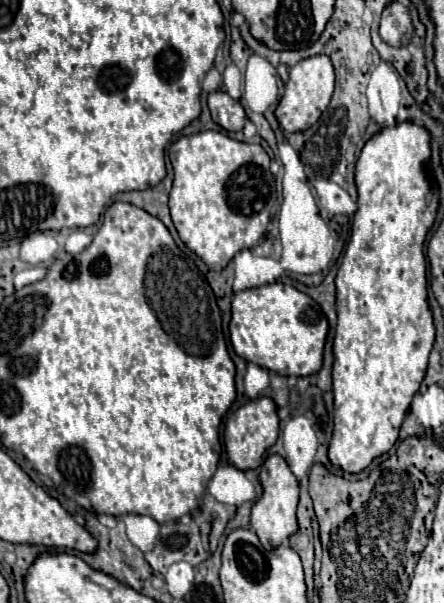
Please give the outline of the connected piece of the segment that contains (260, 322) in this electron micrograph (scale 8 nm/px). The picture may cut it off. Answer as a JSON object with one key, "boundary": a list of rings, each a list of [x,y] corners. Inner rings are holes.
{"boundary":[[[274,282],[242,290],[232,300],[230,342],[246,362],[254,362],[282,376],[308,376],[320,370],[322,350],[328,334],[328,320],[310,296],[292,286]]]}

